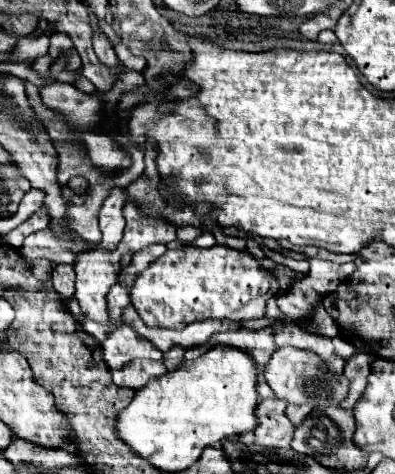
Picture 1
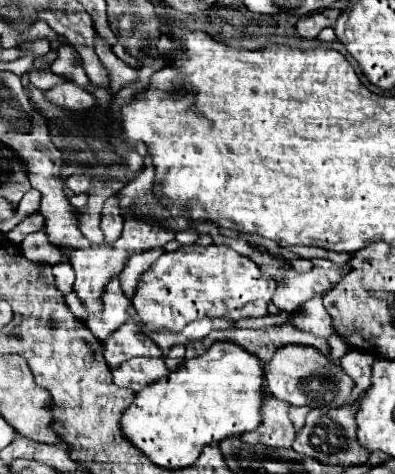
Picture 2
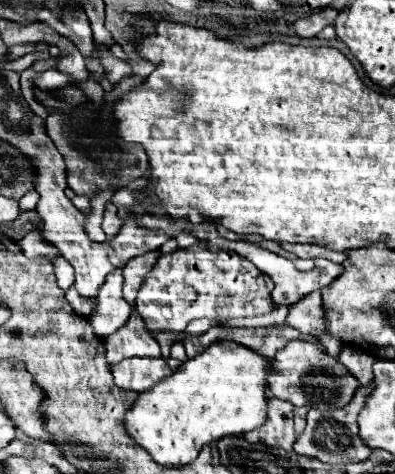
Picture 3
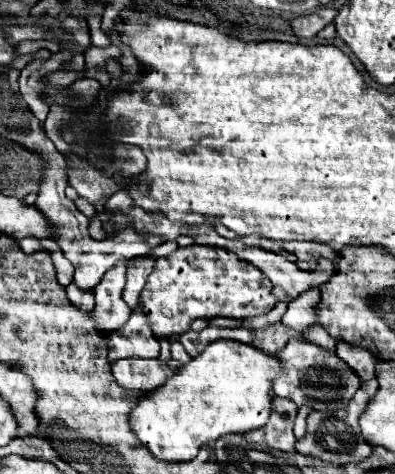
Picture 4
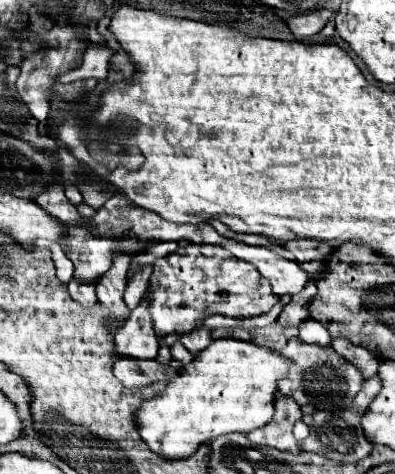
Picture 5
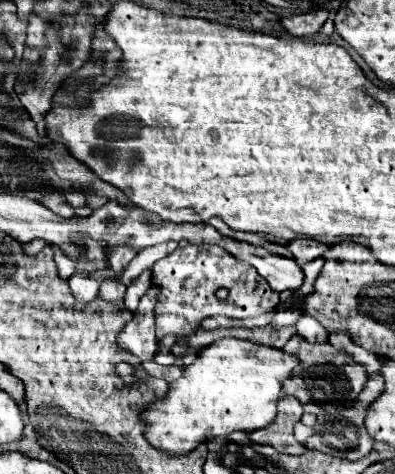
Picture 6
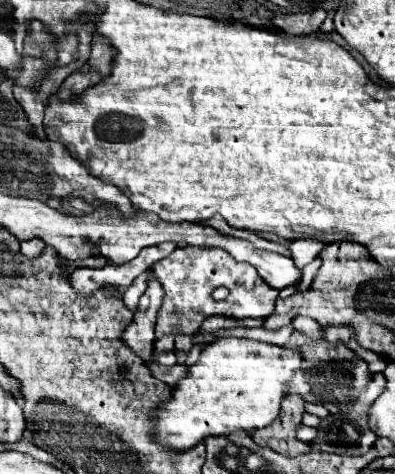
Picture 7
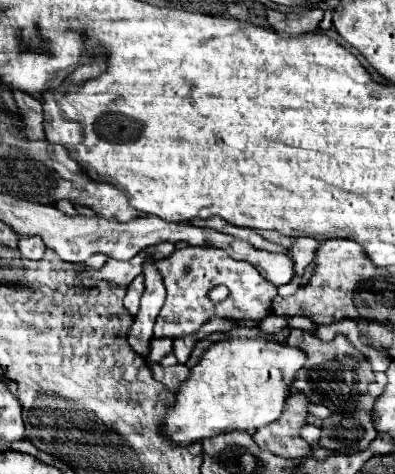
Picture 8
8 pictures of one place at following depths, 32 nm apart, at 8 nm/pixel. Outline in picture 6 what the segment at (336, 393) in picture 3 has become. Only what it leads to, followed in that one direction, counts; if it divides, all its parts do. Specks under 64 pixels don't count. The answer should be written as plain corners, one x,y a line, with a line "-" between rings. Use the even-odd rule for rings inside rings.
298,334
292,336
286,346
282,348
286,354
296,356
298,366
292,370
290,378
282,382
282,390
288,396
298,398
302,404
318,404
322,408
326,406
350,406
356,396
362,392
368,376
364,376
364,368
360,368
360,364
350,362
348,364
348,356
344,356
342,352
336,352
330,344
310,344
306,340
302,340

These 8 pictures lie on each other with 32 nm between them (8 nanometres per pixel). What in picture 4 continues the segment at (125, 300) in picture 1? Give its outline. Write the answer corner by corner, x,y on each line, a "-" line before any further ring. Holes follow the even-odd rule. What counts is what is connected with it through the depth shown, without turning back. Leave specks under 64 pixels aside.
126,262
109,270
95,288
94,316
98,322
96,324
98,332
100,328
104,328
104,334
116,332
124,324
124,320
128,320
128,316
132,314
132,308
124,302
122,296
126,284
124,272
126,272

